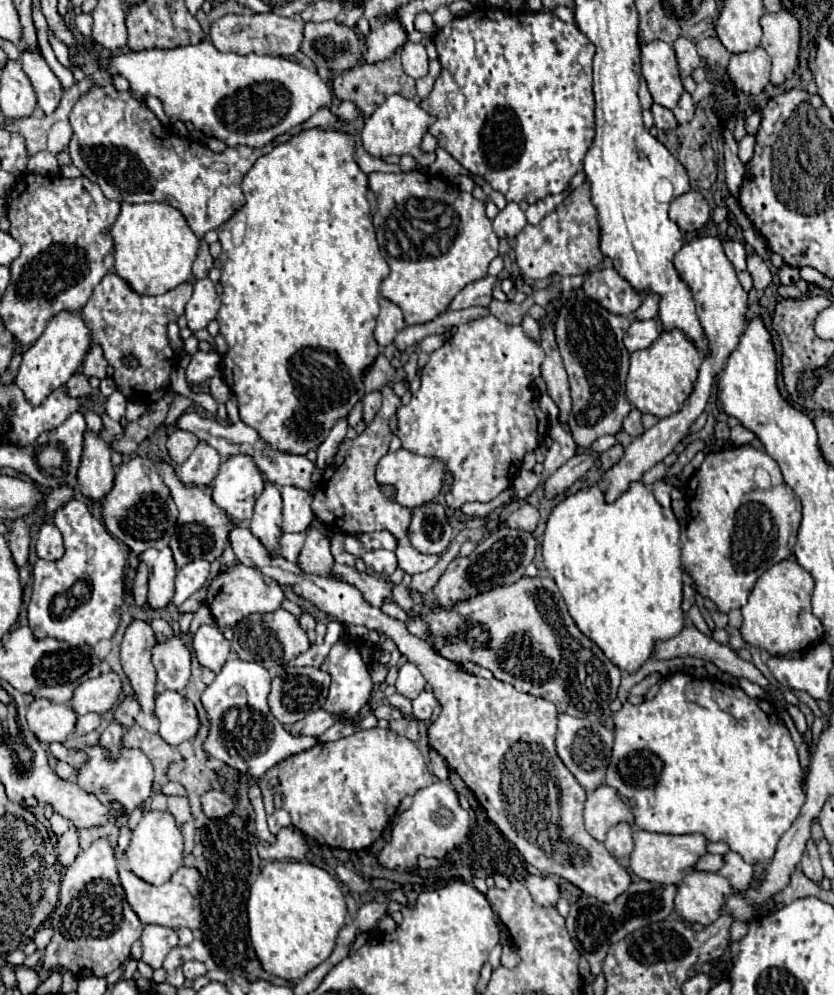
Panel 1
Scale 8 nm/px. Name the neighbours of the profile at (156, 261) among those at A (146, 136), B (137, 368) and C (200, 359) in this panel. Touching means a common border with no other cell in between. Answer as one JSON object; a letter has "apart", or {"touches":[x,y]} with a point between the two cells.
{"A":{"touches":[168,205]},"B":{"touches":[141,293]},"C":"apart"}

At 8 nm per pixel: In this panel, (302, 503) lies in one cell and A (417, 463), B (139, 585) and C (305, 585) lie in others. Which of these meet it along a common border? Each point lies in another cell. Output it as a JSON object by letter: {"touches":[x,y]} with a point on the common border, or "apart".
{"A":"apart","B":"apart","C":"apart"}

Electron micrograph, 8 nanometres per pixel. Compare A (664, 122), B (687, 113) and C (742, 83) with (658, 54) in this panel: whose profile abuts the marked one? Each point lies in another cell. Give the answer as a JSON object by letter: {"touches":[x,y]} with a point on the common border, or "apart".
{"A":{"touches":[663,106]},"B":{"touches":[678,101]},"C":"apart"}

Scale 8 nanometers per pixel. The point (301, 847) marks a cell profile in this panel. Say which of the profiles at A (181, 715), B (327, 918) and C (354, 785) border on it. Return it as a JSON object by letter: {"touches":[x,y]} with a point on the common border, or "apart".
{"A":"apart","B":{"touches":[286,859]},"C":{"touches":[305,836]}}

